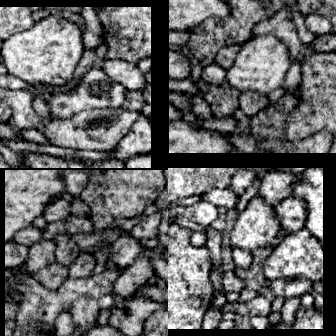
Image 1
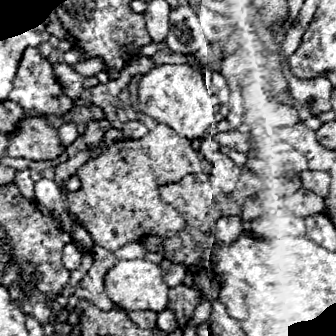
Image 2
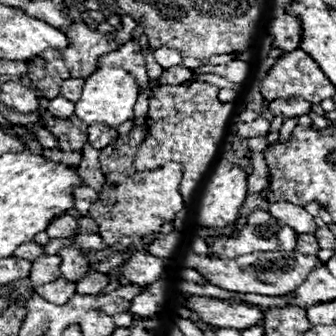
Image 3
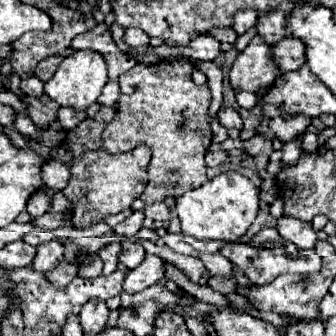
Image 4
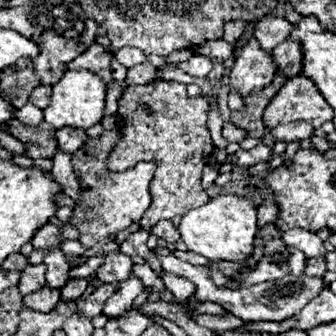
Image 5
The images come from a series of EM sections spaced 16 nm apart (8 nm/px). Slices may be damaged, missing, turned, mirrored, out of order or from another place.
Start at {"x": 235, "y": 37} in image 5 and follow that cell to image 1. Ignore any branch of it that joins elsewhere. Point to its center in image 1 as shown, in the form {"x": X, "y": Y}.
{"x": 243, "y": 180}

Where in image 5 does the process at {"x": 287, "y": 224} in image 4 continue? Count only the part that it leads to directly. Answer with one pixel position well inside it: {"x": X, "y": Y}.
{"x": 312, "y": 246}

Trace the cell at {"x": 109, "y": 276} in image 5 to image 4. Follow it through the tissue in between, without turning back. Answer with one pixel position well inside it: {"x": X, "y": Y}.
{"x": 132, "y": 255}

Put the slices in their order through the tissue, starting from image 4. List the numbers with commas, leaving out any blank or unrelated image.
4, 2, 1, 3, 5

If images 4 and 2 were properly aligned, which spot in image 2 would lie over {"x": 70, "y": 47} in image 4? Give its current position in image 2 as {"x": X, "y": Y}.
{"x": 113, "y": 309}

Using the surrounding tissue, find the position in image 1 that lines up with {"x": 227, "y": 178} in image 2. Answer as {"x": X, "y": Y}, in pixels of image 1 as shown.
{"x": 117, "y": 204}

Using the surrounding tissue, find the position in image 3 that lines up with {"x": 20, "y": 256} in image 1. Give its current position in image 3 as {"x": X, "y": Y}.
{"x": 22, "y": 270}

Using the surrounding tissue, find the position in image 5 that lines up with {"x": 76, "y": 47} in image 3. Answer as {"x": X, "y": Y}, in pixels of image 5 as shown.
{"x": 47, "y": 54}

